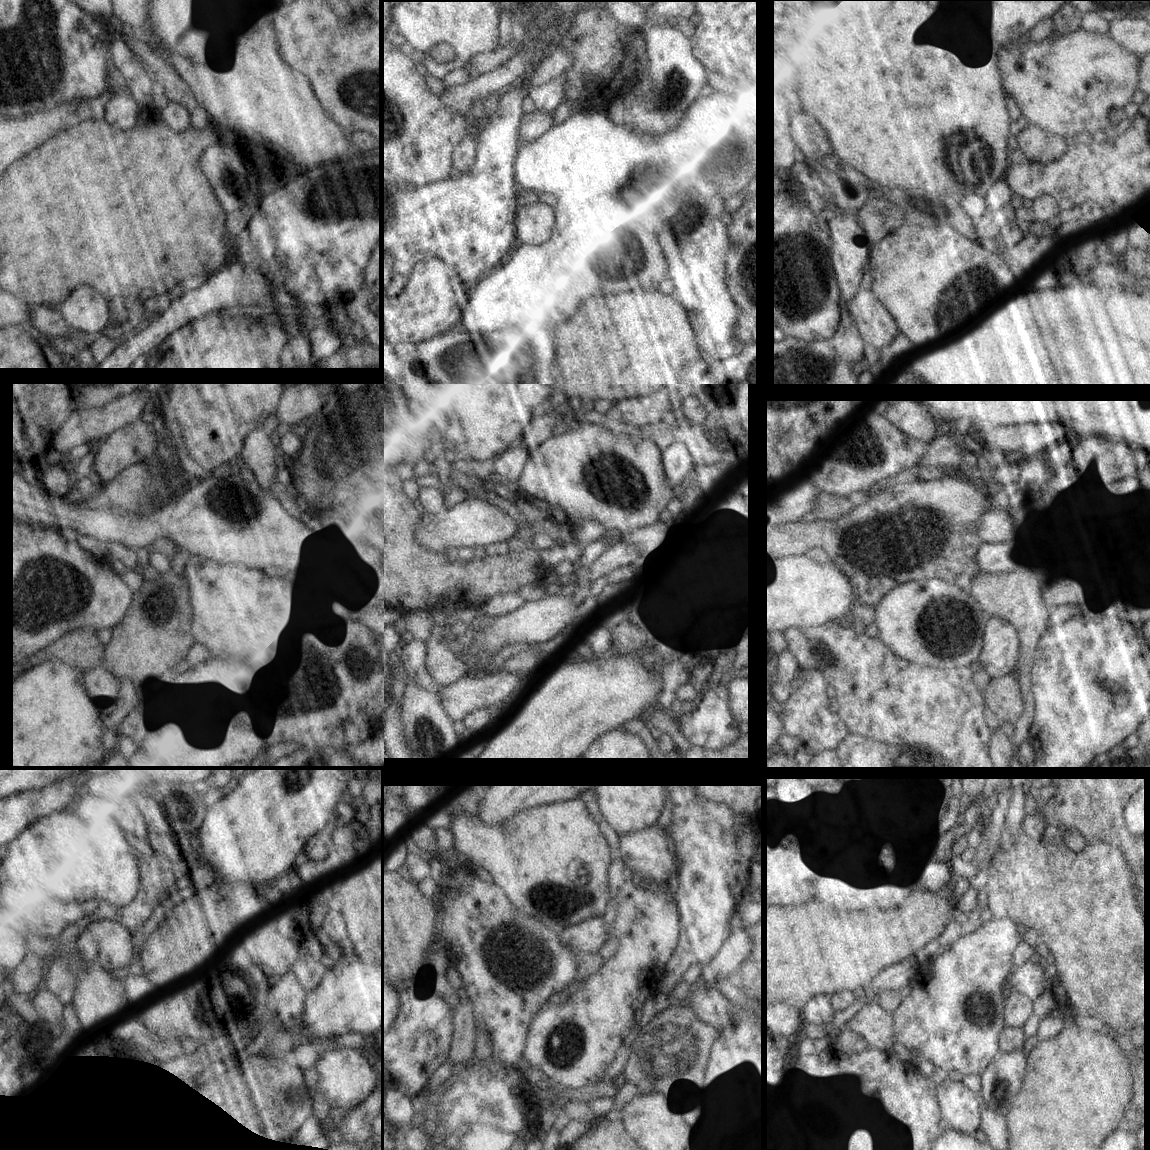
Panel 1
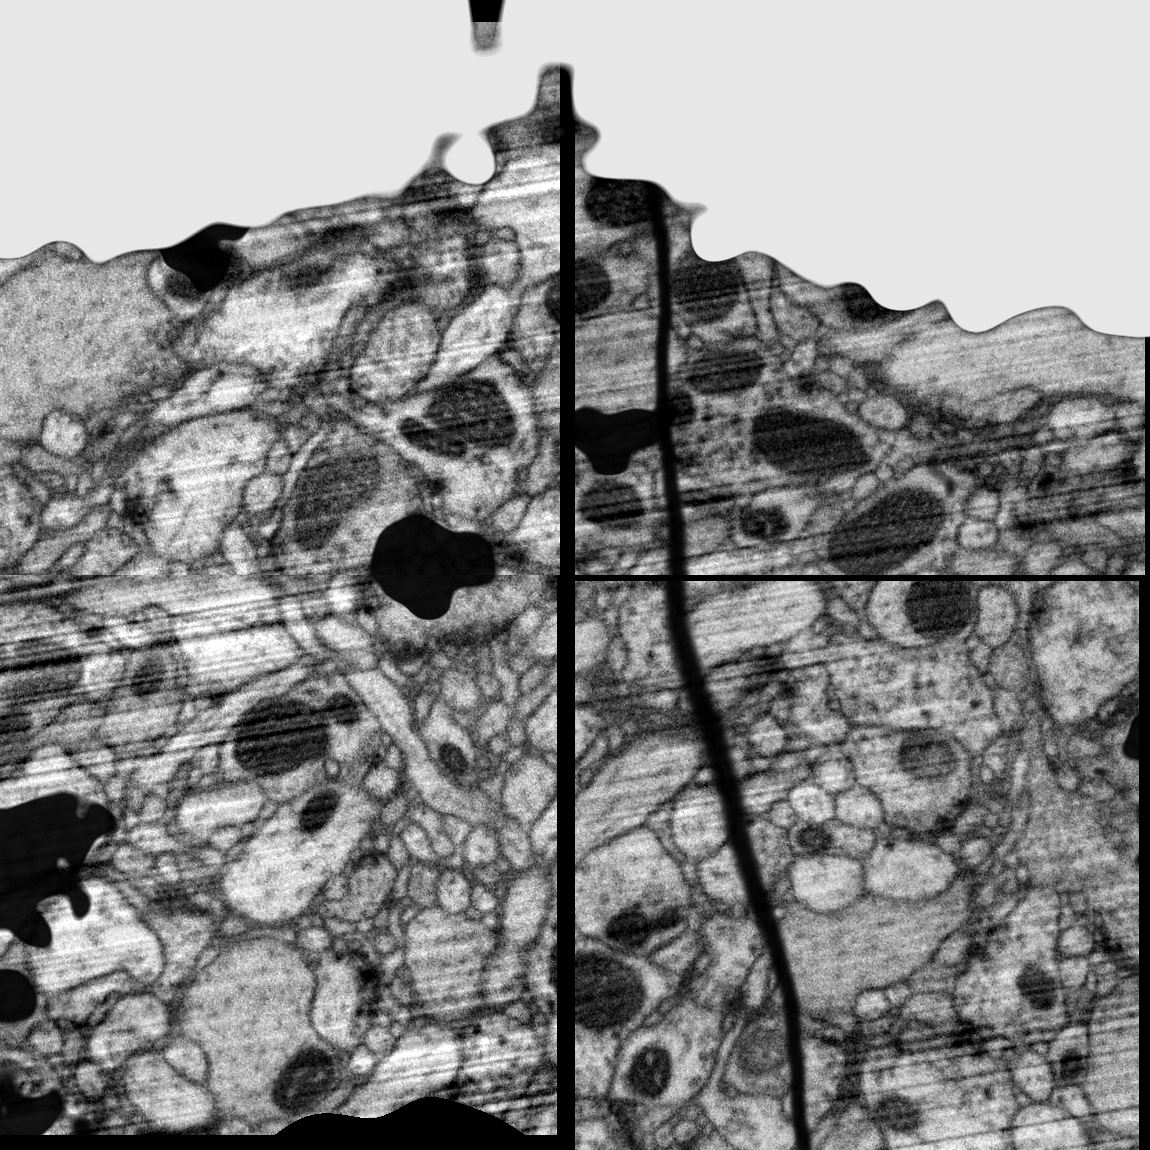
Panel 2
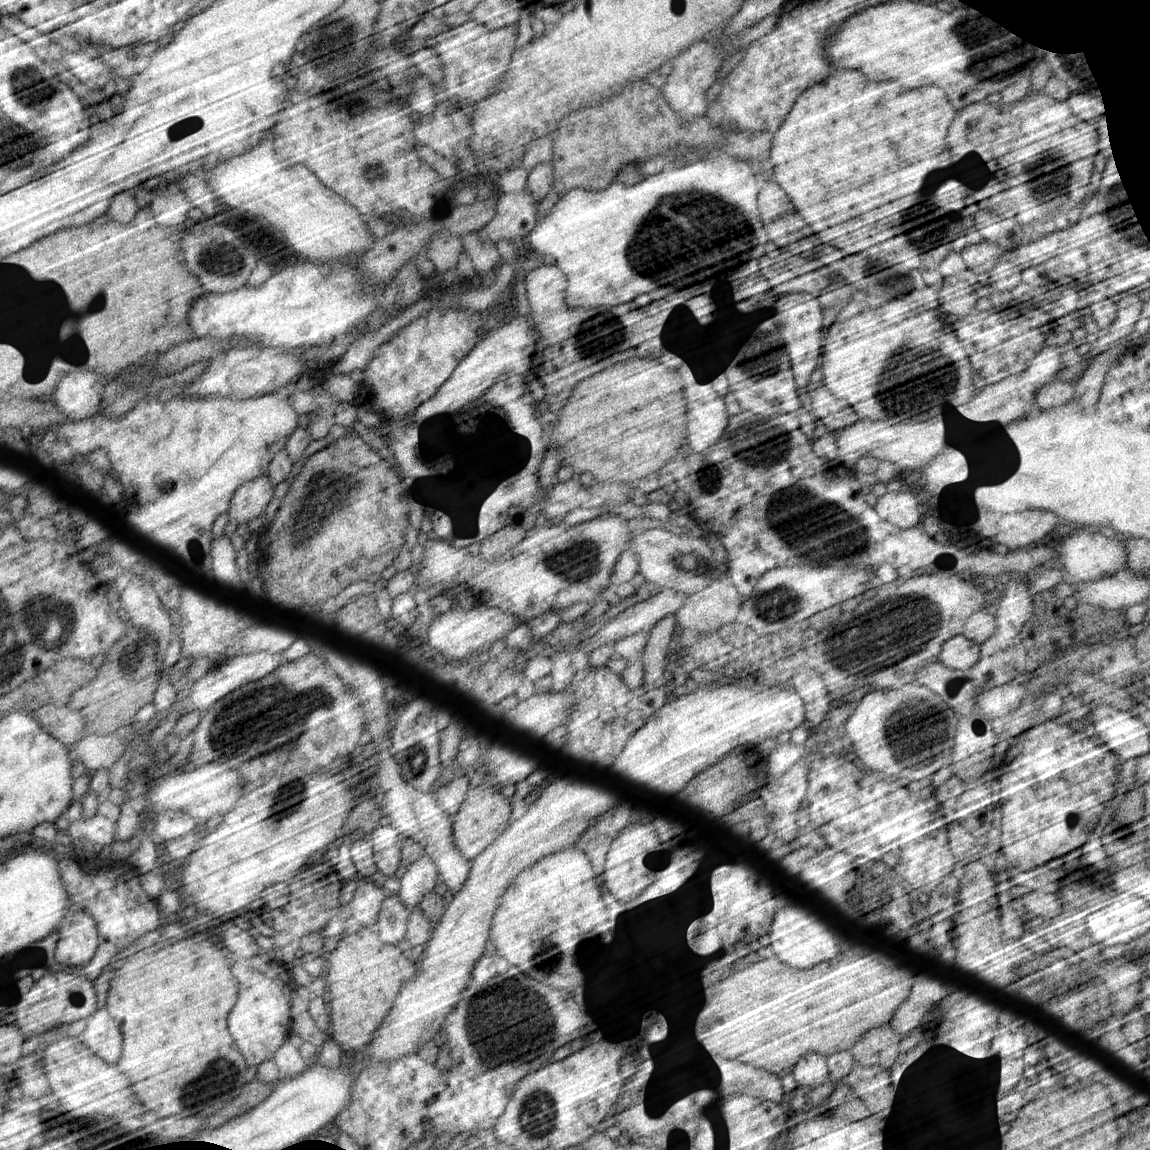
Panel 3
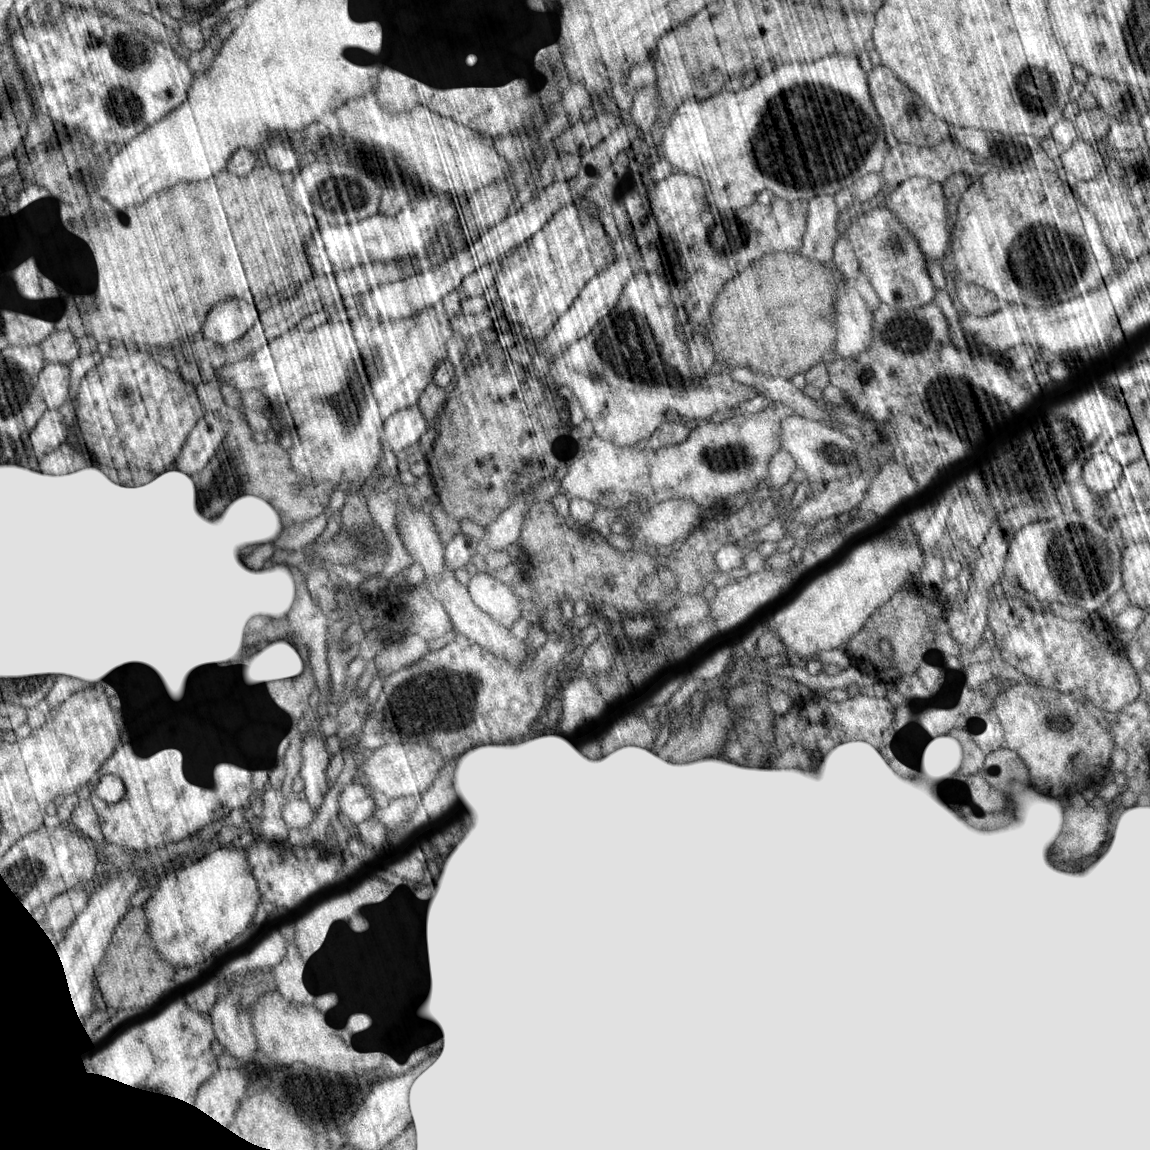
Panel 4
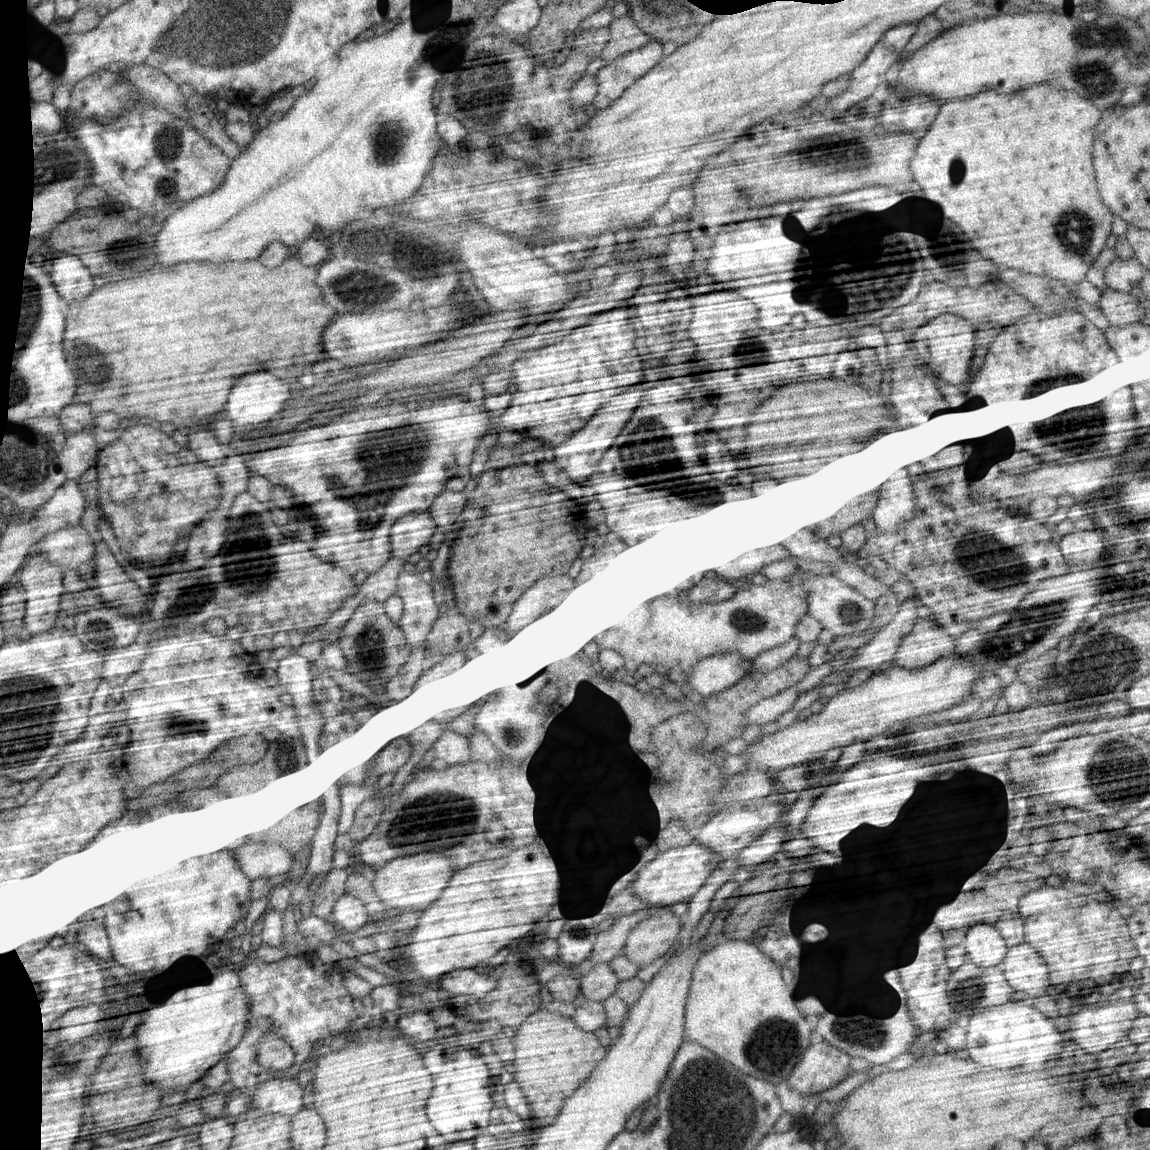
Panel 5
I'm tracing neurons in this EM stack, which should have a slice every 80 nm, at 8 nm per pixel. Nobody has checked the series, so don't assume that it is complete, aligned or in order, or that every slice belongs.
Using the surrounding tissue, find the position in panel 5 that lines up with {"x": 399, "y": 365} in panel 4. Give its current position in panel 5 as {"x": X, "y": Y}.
{"x": 417, "y": 461}

